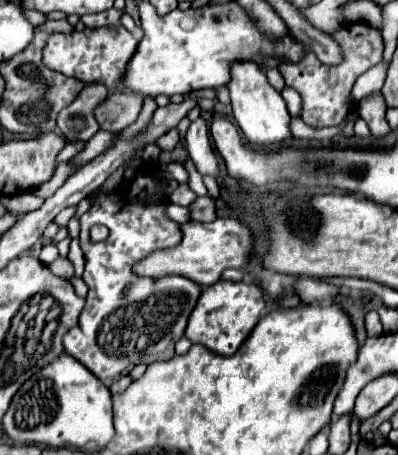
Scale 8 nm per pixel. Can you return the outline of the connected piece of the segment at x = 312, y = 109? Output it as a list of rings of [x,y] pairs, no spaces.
[[[354,22],[348,26],[342,26],[340,30],[330,34],[342,48],[342,62],[340,64],[322,64],[314,52],[306,52],[306,56],[300,62],[284,62],[278,66],[282,78],[286,80],[286,86],[294,88],[302,96],[302,120],[312,128],[324,128],[324,126],[340,126],[350,114],[352,102],[350,92],[360,74],[364,74],[368,68],[378,64],[382,60],[382,34],[380,30]]]

